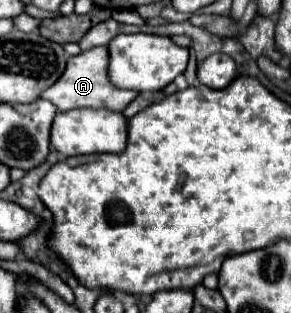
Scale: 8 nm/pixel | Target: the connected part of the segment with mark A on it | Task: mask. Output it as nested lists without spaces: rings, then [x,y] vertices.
[[[94,47],[94,49],[82,51],[80,55],[68,59],[68,65],[66,65],[60,81],[56,81],[54,87],[46,89],[40,97],[54,103],[58,107],[58,111],[70,111],[70,109],[76,109],[76,107],[92,107],[92,109],[106,107],[106,109],[112,109],[112,111],[124,111],[126,105],[138,93],[114,87],[108,79],[106,65],[108,65],[108,49],[106,47]]]

